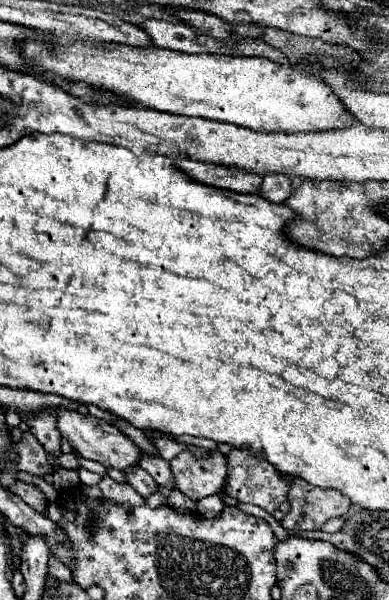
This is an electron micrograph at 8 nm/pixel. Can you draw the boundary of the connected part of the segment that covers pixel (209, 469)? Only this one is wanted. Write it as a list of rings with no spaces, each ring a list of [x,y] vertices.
[[[182,452],[170,462],[170,466],[176,488],[192,500],[218,494],[224,488],[228,474],[226,456],[220,452],[212,452],[208,458],[194,458],[190,452]]]

